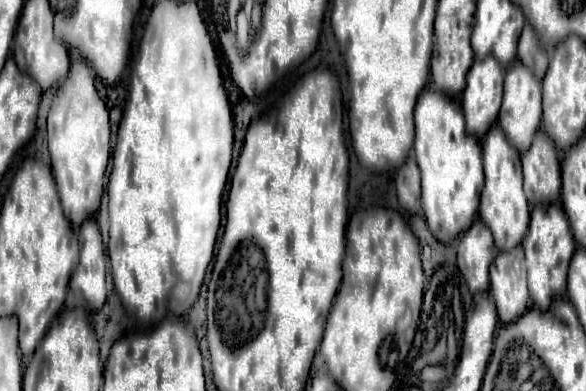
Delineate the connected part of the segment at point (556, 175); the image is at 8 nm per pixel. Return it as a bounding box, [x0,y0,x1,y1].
[521,130,561,206]

